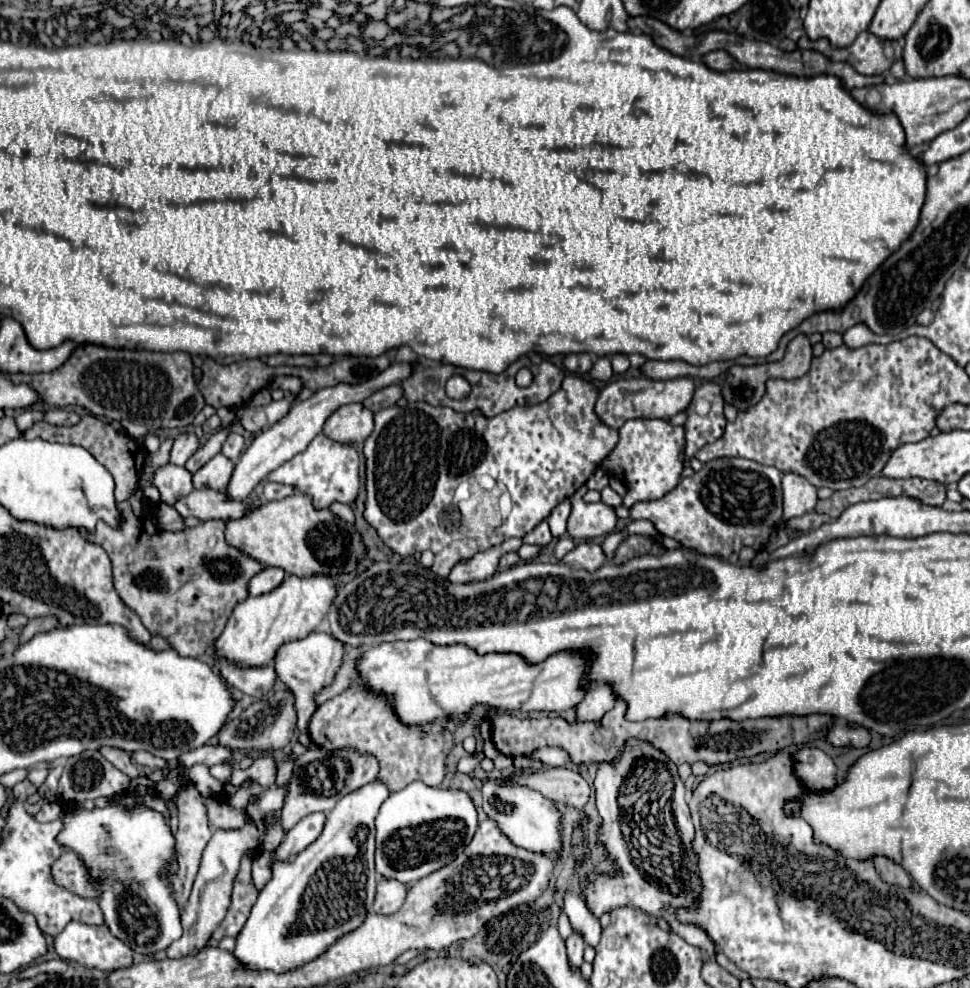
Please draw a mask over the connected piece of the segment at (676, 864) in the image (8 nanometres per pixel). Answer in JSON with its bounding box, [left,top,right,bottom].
[585,738,717,956]

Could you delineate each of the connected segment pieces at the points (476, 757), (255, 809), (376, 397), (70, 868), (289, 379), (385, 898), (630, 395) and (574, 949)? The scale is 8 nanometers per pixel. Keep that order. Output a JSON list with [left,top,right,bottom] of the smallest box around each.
[[457,748,485,774],[247,784,289,820],[363,384,403,412],[51,851,99,899],[273,376,303,394],[373,880,407,914],[597,378,695,428],[567,934,585,970]]

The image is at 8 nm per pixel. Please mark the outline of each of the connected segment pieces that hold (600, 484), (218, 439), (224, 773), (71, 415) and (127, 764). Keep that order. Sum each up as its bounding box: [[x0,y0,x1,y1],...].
[[587,468,609,490],[185,424,231,474],[209,762,235,784],[45,408,79,426],[99,746,139,778]]

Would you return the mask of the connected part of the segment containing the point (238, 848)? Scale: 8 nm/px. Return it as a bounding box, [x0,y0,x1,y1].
[167,816,265,958]

